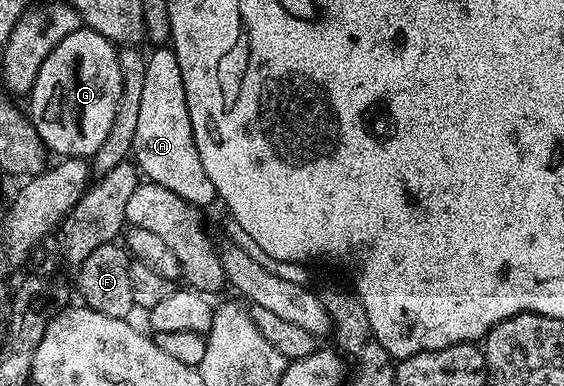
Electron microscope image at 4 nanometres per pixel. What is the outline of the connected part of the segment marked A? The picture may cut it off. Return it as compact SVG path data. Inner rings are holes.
M156 48L151 51L146 68L146 85L142 88L142 108L138 112L138 132L134 136L134 162L141 175L149 182L156 182L162 188L170 188L178 196L197 208L205 208L217 201L214 184L202 168L202 156L194 144L194 128L190 124L190 112L186 108L186 88L182 84L182 68L178 68L178 56L170 48Z

